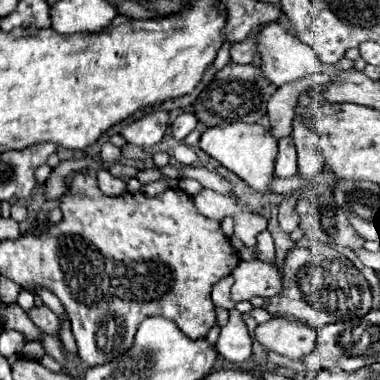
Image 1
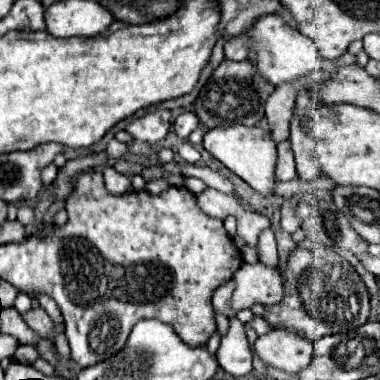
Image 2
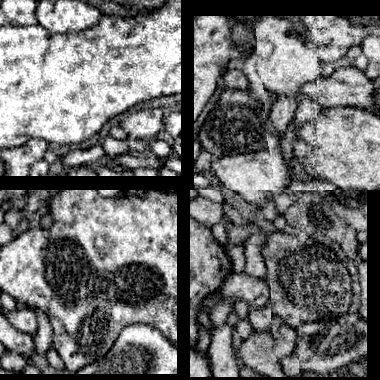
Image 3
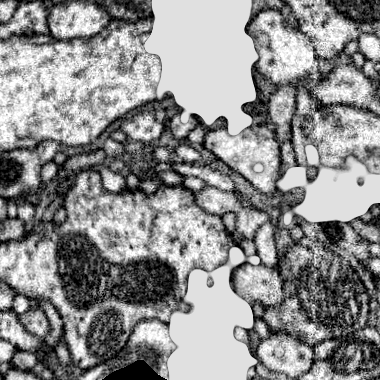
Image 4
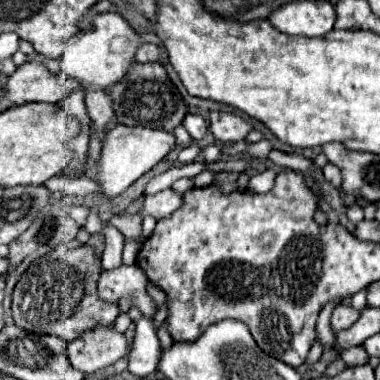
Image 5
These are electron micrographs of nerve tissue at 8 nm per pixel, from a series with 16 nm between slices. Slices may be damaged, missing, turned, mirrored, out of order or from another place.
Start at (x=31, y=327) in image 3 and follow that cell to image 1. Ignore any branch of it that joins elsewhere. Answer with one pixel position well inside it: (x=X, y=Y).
(x=44, y=318)

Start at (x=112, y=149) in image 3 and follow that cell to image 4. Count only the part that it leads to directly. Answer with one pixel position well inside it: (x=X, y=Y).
(x=112, y=148)

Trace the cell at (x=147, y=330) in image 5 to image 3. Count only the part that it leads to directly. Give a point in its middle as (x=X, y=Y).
(x=225, y=367)

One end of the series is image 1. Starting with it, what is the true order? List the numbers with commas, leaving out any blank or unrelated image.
1, 2, 4, 5, 3

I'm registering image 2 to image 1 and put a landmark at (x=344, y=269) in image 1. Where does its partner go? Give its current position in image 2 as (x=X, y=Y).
(x=345, y=275)

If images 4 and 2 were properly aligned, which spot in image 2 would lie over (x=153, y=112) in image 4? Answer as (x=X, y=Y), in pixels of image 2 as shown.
(x=159, y=113)

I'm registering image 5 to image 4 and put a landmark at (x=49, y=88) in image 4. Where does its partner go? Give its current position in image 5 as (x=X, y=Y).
(x=333, y=87)

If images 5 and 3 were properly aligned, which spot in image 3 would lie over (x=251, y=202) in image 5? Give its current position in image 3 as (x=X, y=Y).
(x=117, y=206)

